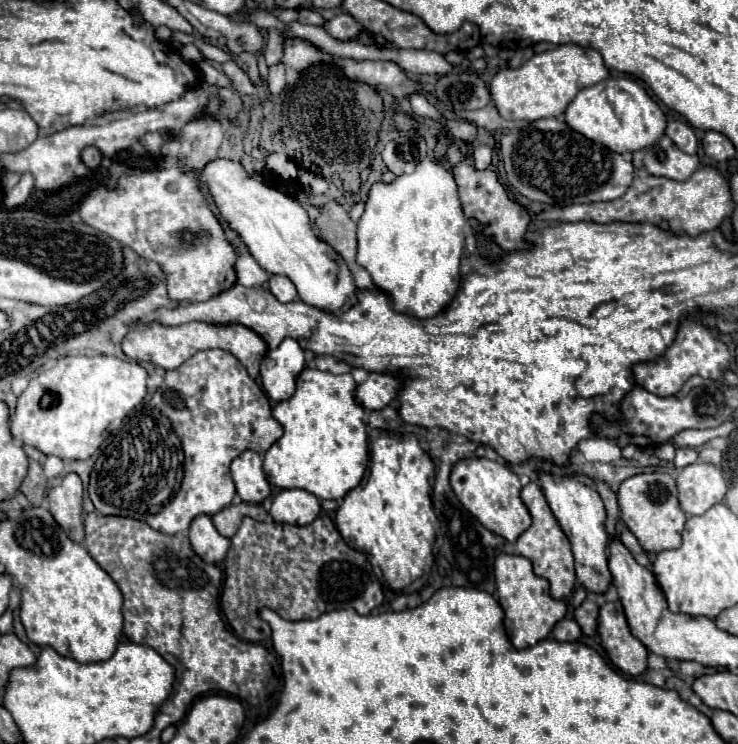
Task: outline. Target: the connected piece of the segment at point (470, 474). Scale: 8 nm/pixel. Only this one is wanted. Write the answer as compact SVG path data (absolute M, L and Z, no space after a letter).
M464 458L452 466L450 484L460 500L460 504L474 516L482 526L490 532L506 538L508 542L516 542L516 538L528 530L532 524L530 512L520 498L522 484L518 476L504 464L488 458Z

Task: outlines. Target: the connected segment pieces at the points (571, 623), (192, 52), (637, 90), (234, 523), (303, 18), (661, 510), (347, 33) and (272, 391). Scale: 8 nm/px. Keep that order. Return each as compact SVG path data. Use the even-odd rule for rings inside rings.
M572 618L560 620L560 622L556 624L556 628L552 630L552 636L554 636L556 640L560 640L560 642L574 642L574 640L580 638L580 634L582 634L582 630L580 630L580 626L576 624L576 620L572 620Z
M193 44L185 45L180 51L180 55L184 61L190 64L197 64L203 59L202 54Z
M606 78L594 86L582 88L568 104L564 116L572 130L620 154L652 146L666 130L666 118L660 106L652 100L644 86L632 78Z
M240 502L238 506L230 504L228 508L220 510L218 514L212 516L212 522L216 526L216 530L226 536L226 538L232 538L238 530L238 526L242 524L242 518L244 516L250 516L254 520L266 520L268 518L268 512L260 506L260 504L246 504L246 502Z
M300 10L298 22L302 22L302 24L314 24L314 26L324 26L326 20L324 20L322 14L316 12L316 10Z
M662 472L636 474L620 484L616 496L618 496L622 520L630 528L630 532L638 538L644 552L674 550L682 544L686 514L678 504L676 482L670 474L662 474Z
M338 14L334 16L332 20L326 22L324 30L334 36L334 38L340 38L340 40L350 40L354 38L356 34L364 32L364 26L358 22L358 28L356 28L356 20L350 16L350 14Z
M284 338L282 344L270 350L260 364L262 388L270 400L288 400L296 390L296 378L304 368L304 350L292 338Z

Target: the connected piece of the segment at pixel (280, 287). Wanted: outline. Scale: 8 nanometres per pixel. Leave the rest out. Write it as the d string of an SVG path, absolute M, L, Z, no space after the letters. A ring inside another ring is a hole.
M272 274L270 280L268 280L268 288L270 288L270 292L272 292L280 302L292 302L292 300L296 300L296 296L298 296L292 280L288 280L286 276L276 276L276 274Z

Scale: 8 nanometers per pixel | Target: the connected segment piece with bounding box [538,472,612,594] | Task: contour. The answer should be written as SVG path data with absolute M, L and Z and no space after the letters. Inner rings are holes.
M540 472L538 476L540 476L540 486L544 490L544 496L560 528L564 530L564 534L568 536L572 544L572 554L576 560L576 576L580 584L586 590L592 590L596 594L606 592L606 588L612 582L612 576L608 570L608 556L606 556L606 546L608 546L608 534L604 530L606 510L604 510L600 494L596 492L594 486L582 484L576 474L562 476L560 480L556 480L556 476L550 472Z

